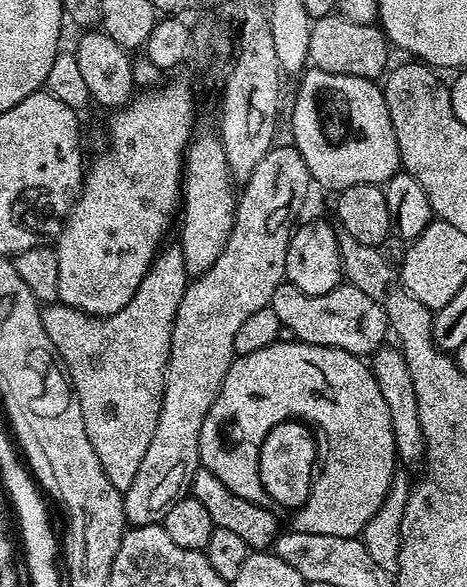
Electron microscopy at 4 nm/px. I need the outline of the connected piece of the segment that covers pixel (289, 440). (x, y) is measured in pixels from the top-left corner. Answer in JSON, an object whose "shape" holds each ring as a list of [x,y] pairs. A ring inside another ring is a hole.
{"shape":[[[297,419],[279,422],[267,433],[259,452],[259,480],[267,499],[272,499],[278,505],[290,508],[289,510],[304,506],[309,492],[312,491],[318,460],[318,442],[311,433],[313,431]]]}

